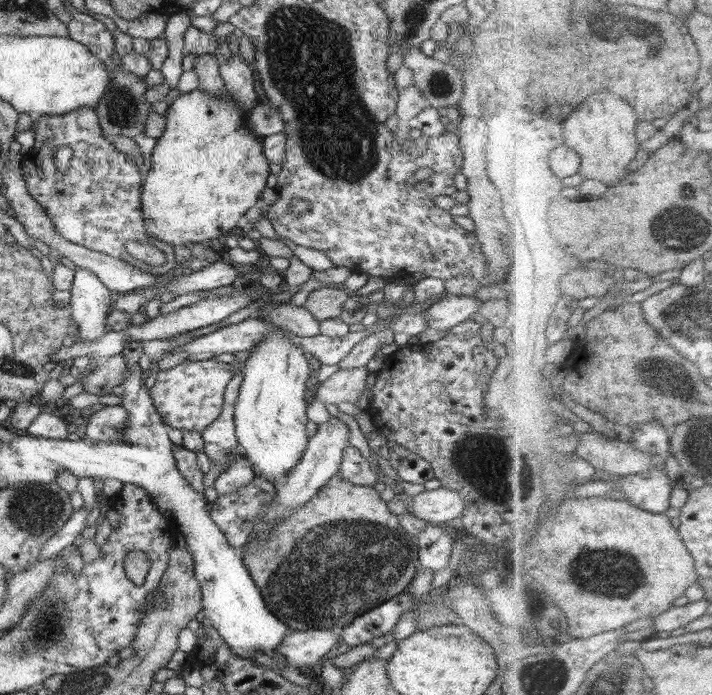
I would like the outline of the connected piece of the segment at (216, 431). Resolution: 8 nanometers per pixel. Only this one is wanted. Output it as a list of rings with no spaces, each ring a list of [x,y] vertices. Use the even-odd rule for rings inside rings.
[[[243,366],[230,379],[224,393],[224,406],[219,418],[216,418],[210,427],[201,433],[204,441],[204,453],[213,465],[220,465],[226,471],[236,461],[236,457],[242,454],[235,434],[234,403],[238,399],[238,391],[242,384]]]

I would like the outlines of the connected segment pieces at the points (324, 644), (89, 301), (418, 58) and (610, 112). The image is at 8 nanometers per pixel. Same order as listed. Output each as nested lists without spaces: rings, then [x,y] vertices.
[[[330,629],[291,631],[285,636],[277,651],[285,656],[291,666],[311,671],[317,667],[322,656],[340,642],[343,642],[340,633],[332,632]]]
[[[75,270],[68,311],[76,323],[76,340],[92,342],[107,333],[107,318],[114,301],[114,292],[106,288],[89,270]]]
[[[419,46],[403,57],[404,65],[414,72],[413,84],[420,88],[430,107],[458,107],[463,81],[456,67],[426,56]]]
[[[611,90],[592,96],[566,122],[565,144],[575,148],[583,159],[579,173],[585,178],[605,182],[609,188],[623,184],[631,173],[628,169],[630,164],[636,160],[641,149],[637,135],[640,123],[636,108],[620,96],[614,96]]]

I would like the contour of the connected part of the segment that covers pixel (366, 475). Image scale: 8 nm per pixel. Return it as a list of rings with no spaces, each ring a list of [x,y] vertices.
[[[350,444],[344,449],[344,457],[342,457],[342,465],[340,465],[338,476],[342,480],[350,482],[350,484],[364,487],[374,487],[378,483],[378,478],[372,472],[370,464]]]

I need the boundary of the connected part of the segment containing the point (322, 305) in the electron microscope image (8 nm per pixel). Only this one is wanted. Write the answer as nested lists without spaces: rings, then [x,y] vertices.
[[[322,287],[312,291],[306,299],[303,307],[316,318],[324,321],[339,318],[343,311],[343,304],[350,297],[343,287]]]

